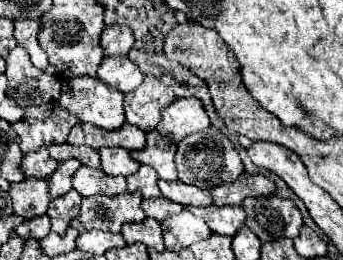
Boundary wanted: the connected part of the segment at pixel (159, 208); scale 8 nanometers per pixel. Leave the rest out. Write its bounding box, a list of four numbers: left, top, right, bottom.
[142,196,184,220]

